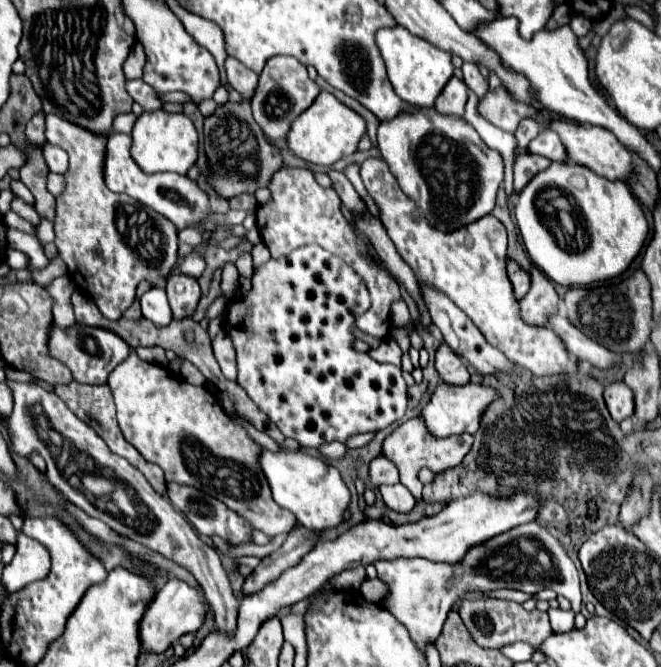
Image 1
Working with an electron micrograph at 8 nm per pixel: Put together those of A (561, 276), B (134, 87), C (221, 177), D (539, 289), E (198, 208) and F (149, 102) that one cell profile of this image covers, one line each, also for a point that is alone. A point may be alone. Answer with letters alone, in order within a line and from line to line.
A
B F
C
D
E

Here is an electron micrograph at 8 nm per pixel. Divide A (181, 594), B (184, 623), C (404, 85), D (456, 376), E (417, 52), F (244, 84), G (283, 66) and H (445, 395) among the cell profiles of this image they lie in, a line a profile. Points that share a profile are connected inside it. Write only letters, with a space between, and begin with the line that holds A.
A B
C E
D
F
G
H

